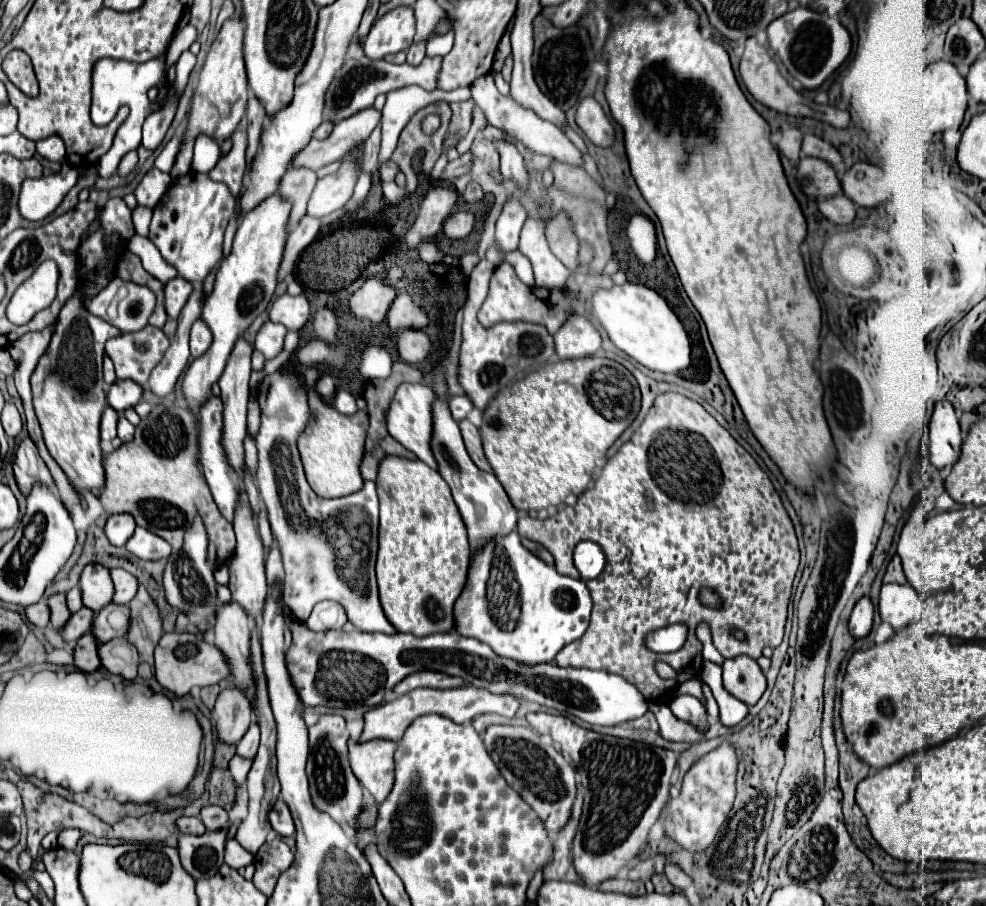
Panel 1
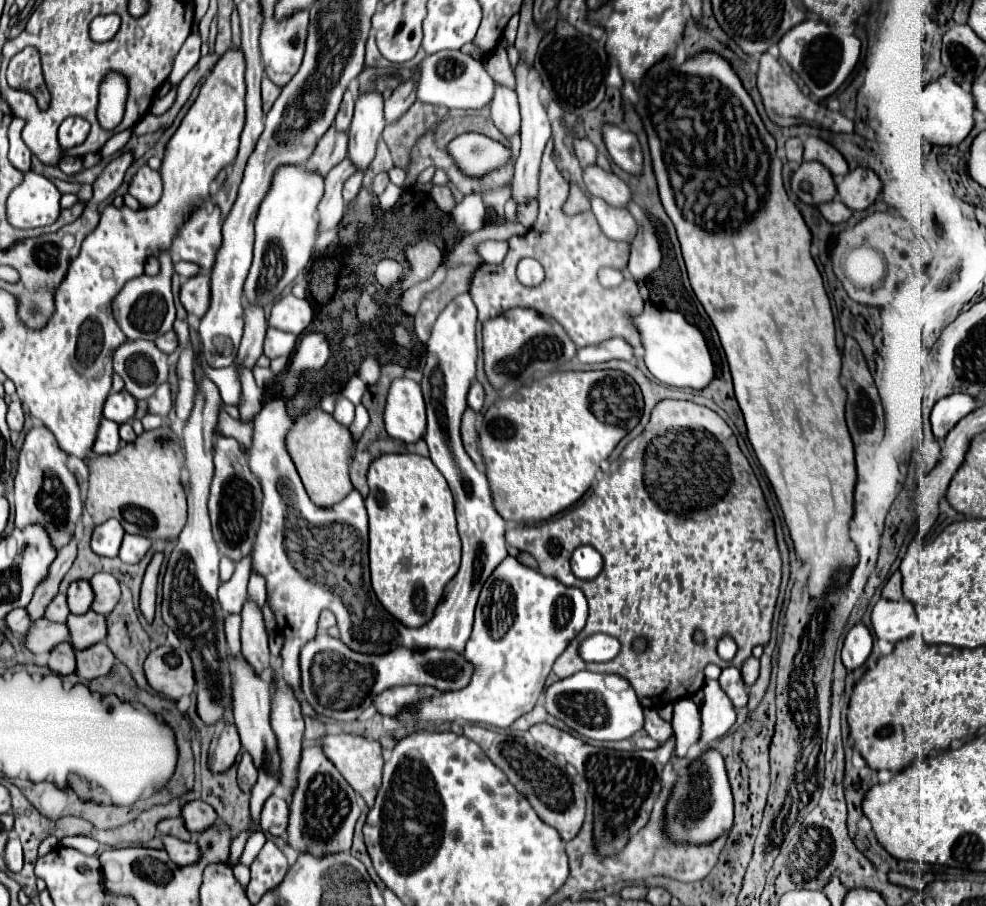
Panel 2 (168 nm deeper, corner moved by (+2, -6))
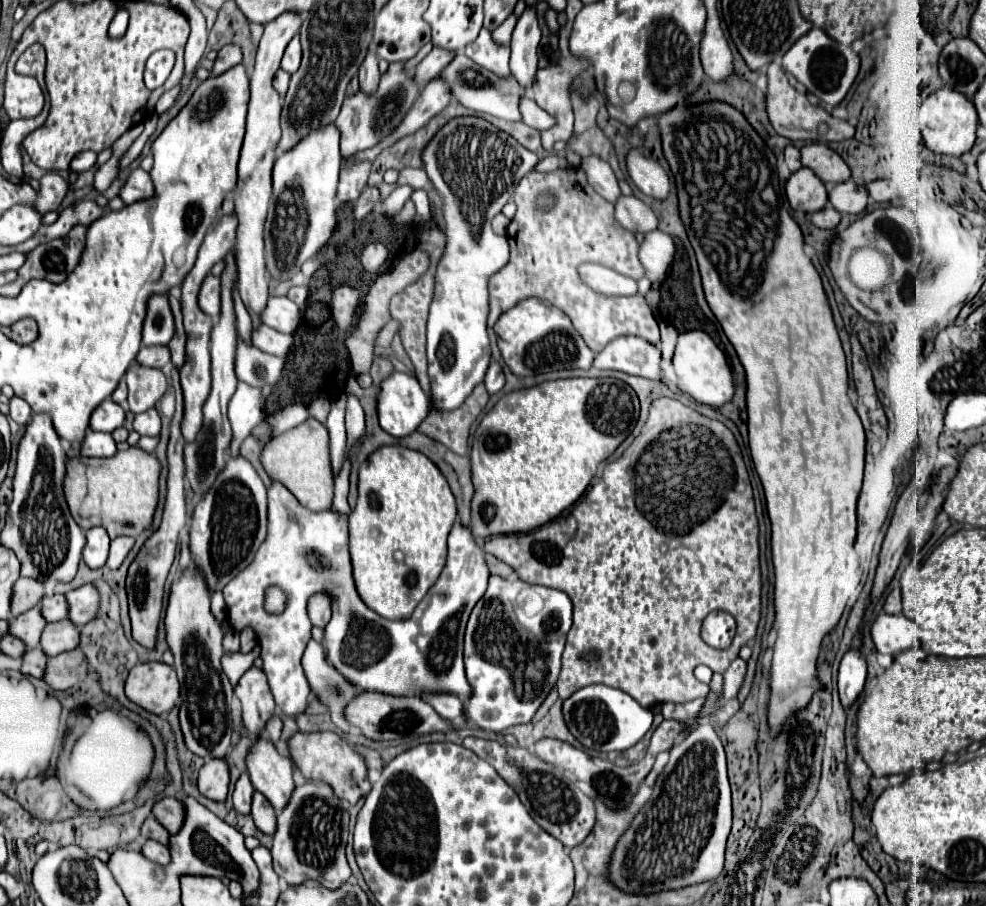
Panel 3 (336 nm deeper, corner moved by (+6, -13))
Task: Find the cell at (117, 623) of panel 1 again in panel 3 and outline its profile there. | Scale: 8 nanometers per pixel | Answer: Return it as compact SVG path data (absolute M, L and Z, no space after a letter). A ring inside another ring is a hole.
M65 619L65 621L49 623L45 627L45 633L41 635L41 645L43 645L43 651L47 657L55 657L65 651L77 649L79 639L81 639L79 627L73 621Z

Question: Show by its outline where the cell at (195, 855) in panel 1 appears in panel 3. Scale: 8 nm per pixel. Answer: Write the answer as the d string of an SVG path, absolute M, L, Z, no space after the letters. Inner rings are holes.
M147 841L143 845L143 851L141 851L147 859L151 859L153 863L159 863L159 865L169 865L171 863L171 853L165 845L157 843L157 841Z

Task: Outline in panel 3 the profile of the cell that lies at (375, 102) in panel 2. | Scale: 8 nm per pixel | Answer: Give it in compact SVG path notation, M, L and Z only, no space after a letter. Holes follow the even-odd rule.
M369 51L361 69L359 69L359 91L369 95L369 97L377 91L377 85L379 85L379 79L381 79L377 63L379 63L379 59L377 59L375 51Z

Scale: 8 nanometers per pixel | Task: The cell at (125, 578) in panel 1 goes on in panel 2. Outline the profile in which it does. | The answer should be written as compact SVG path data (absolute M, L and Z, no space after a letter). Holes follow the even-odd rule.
M101 572L101 574L93 574L93 578L89 578L89 584L93 586L93 594L95 594L91 610L107 616L121 598L119 582L115 580L113 574Z

